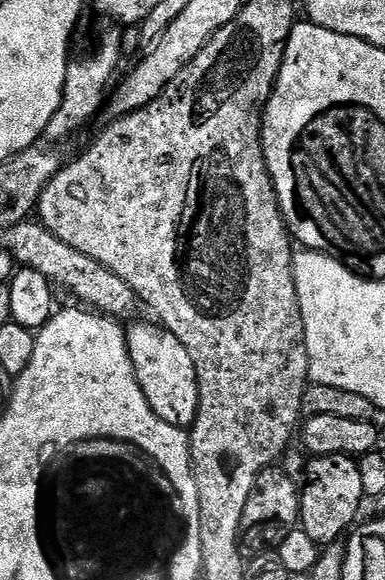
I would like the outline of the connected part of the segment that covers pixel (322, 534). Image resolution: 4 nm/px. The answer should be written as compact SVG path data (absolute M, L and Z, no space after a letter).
M338 454L314 456L308 461L299 496L299 526L313 541L320 544L340 541L356 525L359 505L364 505L364 502L361 472L356 459Z

